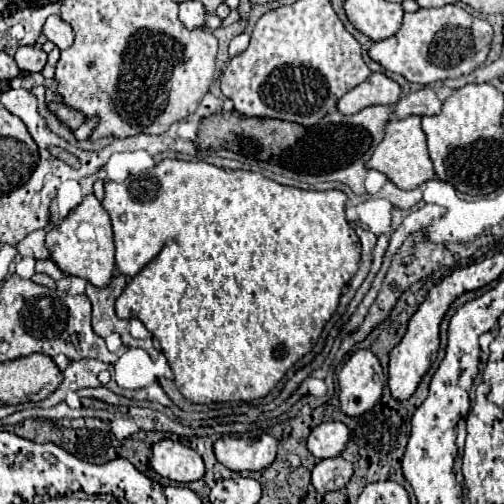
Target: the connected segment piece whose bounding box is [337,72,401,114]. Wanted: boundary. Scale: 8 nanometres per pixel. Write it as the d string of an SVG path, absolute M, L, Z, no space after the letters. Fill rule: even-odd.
M381 72L371 74L363 84L349 90L339 102L337 108L343 114L355 114L367 106L375 104L395 104L401 98L401 86L387 78Z

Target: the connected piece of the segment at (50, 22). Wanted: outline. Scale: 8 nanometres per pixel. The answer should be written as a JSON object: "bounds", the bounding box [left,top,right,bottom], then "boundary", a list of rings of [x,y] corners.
{"bounds":[43,14,73,50],"boundary":[[[57,14],[49,16],[47,22],[43,24],[43,34],[59,48],[59,50],[65,50],[73,44],[73,30],[71,26]]]}

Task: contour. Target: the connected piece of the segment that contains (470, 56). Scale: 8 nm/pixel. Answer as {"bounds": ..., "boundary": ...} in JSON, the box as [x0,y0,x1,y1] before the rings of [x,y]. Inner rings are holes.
{"bounds":[369,4,491,84],"boundary":[[[457,4],[443,8],[421,8],[415,14],[405,14],[401,30],[393,38],[375,42],[369,50],[369,56],[385,70],[401,74],[409,82],[431,84],[437,80],[459,78],[479,68],[487,60],[491,38],[491,24],[469,14]]]}

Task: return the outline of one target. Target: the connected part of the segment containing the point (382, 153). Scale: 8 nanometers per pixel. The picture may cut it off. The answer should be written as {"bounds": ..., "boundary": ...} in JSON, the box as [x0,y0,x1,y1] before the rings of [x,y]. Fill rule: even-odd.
{"bounds":[367,116,435,190],"boundary":[[[421,116],[391,120],[387,124],[383,144],[377,146],[373,158],[367,162],[367,168],[375,168],[375,170],[383,172],[401,190],[413,190],[413,188],[425,184],[427,180],[435,178],[433,162],[431,162],[429,152],[427,152],[427,138],[425,138],[425,132],[421,130]]]}

